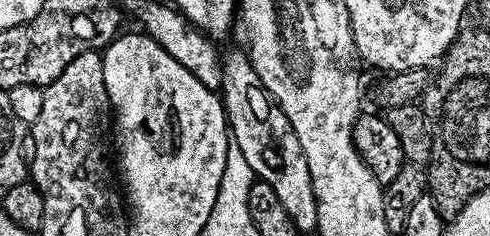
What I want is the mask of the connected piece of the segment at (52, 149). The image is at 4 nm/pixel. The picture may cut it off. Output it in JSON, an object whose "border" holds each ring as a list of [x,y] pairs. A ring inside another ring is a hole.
{"border":[[[85,51],[80,53],[66,68],[64,73],[60,73],[60,77],[56,77],[56,81],[52,81],[44,88],[42,96],[44,97],[44,105],[40,105],[40,117],[36,117],[36,121],[32,125],[32,158],[28,163],[28,179],[29,182],[35,183],[44,197],[44,218],[46,219],[118,219],[118,210],[124,207],[124,199],[121,194],[117,195],[115,184],[106,185],[106,179],[102,179],[102,175],[106,175],[106,167],[102,167],[102,163],[109,163],[112,159],[102,159],[102,111],[108,115],[111,114],[110,98],[106,92],[104,85],[104,73],[102,72],[102,55],[97,59],[94,56],[98,51]]]}

